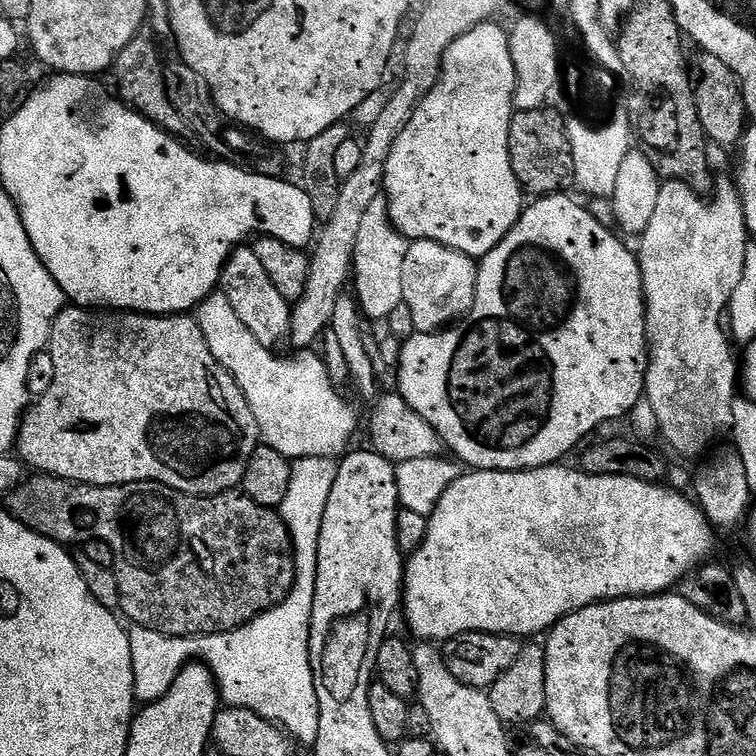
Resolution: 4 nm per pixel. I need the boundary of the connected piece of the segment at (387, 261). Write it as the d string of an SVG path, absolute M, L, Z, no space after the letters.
M383 195L370 202L362 222L358 226L358 242L354 246L352 276L354 277L354 295L361 313L372 320L387 321L394 306L404 303L402 298L402 265L406 262L406 250L410 241L392 225L388 216L388 202Z

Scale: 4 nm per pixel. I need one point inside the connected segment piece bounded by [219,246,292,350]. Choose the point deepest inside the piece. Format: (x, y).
(256, 300)

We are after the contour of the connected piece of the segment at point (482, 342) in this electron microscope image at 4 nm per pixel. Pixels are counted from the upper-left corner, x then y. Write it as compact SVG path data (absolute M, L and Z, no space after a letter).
M568 194L533 199L521 212L510 234L506 234L506 238L502 238L502 242L498 242L498 246L494 246L494 250L490 250L479 261L476 293L466 322L453 323L438 332L421 332L403 341L400 373L396 376L400 383L398 394L413 410L422 414L422 418L426 418L430 426L434 426L445 449L449 453L452 451L451 455L461 465L481 472L524 472L527 468L560 464L563 456L567 452L575 453L599 424L604 424L607 420L620 420L623 416L625 419L632 413L634 406L645 399L648 327L644 317L644 283L637 253L633 249L631 252L619 239L624 241L609 225L598 222L598 218L594 218L594 214L590 214L583 203L580 205L578 201L571 200Z

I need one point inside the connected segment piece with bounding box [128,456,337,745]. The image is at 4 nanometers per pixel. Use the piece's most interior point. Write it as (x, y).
(265, 666)

